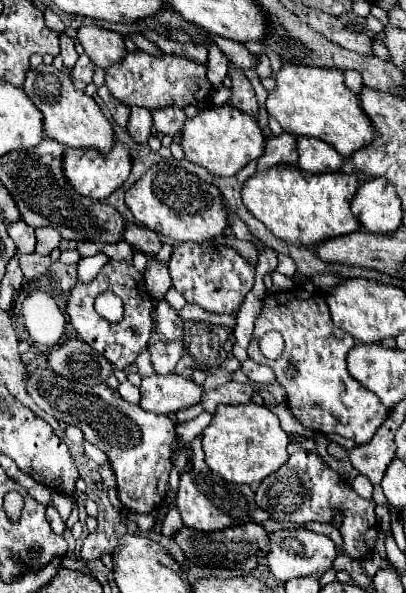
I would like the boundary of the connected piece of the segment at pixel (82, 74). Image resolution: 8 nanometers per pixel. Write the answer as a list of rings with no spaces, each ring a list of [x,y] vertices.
[[[81,55],[79,61],[75,63],[75,67],[73,67],[69,73],[71,73],[71,77],[73,77],[75,81],[81,81],[81,83],[87,85],[87,83],[93,81],[93,79],[91,79],[91,77],[93,77],[93,67],[95,67],[93,61],[91,61],[87,55]]]

